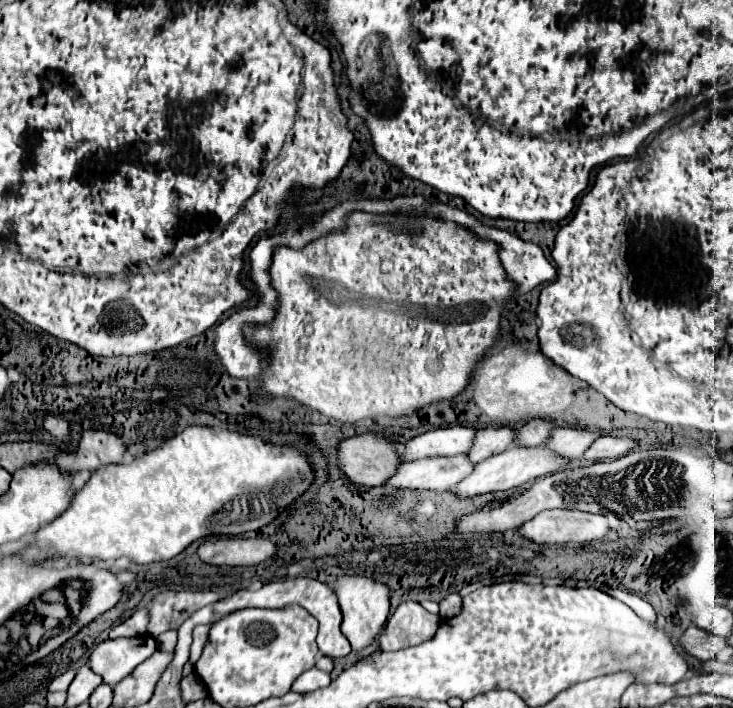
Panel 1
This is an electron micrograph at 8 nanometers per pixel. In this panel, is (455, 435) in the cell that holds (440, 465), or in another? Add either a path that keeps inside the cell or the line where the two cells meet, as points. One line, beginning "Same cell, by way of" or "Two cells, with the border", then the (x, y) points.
Two cells, with the border (403, 464), (414, 462), (415, 460), (420, 460), (421, 458), (428, 458), (433, 456), (456, 456), (458, 453), (466, 453)

